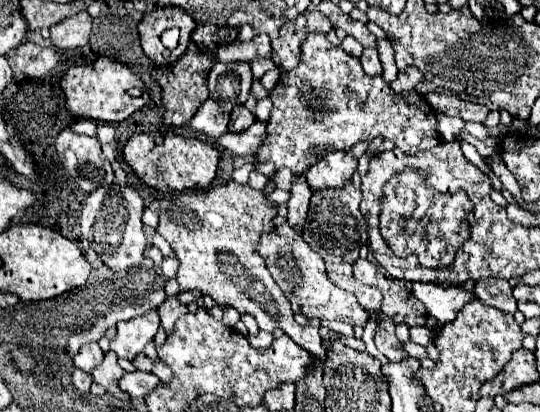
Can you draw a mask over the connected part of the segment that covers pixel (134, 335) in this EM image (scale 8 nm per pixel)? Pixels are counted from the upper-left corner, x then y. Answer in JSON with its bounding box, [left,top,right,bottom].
[110,310,160,360]

